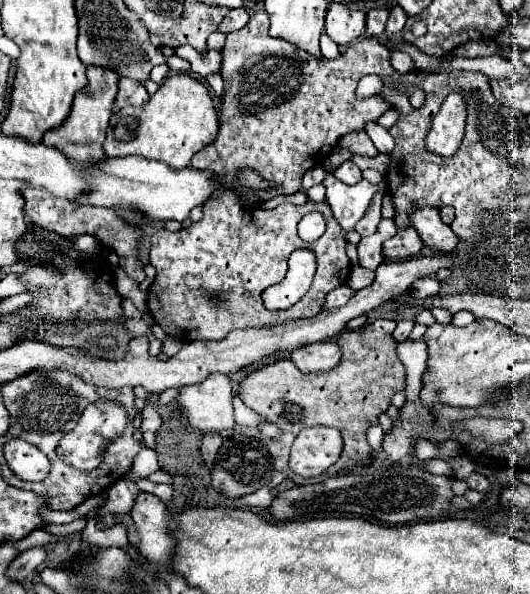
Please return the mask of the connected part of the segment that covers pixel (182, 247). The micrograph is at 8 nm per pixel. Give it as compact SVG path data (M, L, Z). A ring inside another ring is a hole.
M230 189L214 191L204 207L204 217L198 223L182 227L176 233L158 229L152 235L150 263L156 269L156 279L148 289L148 311L164 333L178 341L218 341L234 329L278 327L296 319L316 317L322 311L326 293L344 285L350 275L350 259L346 255L342 227L332 217L326 203L284 203L270 211L246 209L240 205L238 195ZM310 211L320 211L326 219L326 231L314 243L302 241L296 233L298 221ZM300 247L312 249L318 255L318 271L308 293L290 309L264 309L262 291L286 277L288 257ZM212 297L220 297L224 305L212 305Z

